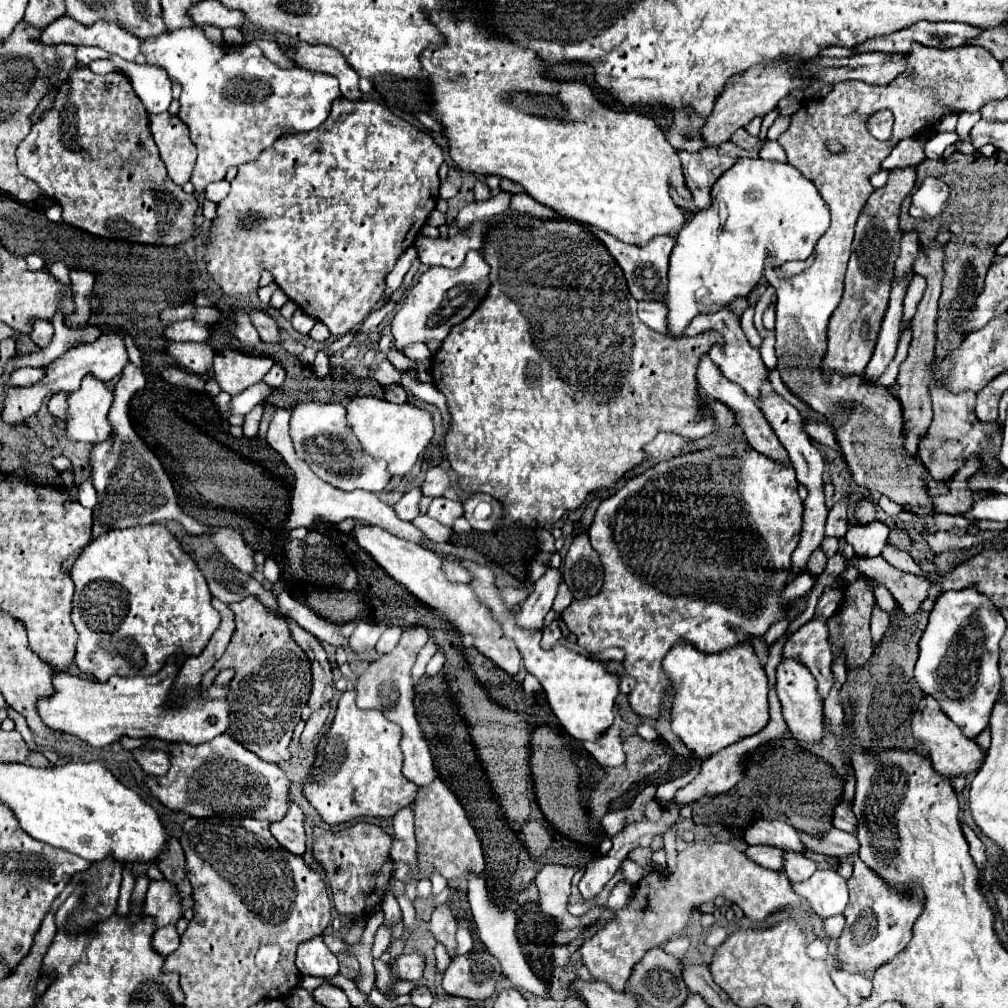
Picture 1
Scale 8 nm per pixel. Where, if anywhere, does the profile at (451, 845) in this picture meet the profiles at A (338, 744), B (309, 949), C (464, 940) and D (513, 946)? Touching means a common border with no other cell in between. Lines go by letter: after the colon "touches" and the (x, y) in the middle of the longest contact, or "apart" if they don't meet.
A: touches (415, 795)
B: apart
C: apart
D: touches (473, 874)

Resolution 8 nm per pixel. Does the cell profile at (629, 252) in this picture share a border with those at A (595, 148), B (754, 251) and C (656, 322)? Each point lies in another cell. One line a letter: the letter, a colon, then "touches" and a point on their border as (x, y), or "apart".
A: touches (625, 241)
B: touches (668, 268)
C: touches (649, 300)

